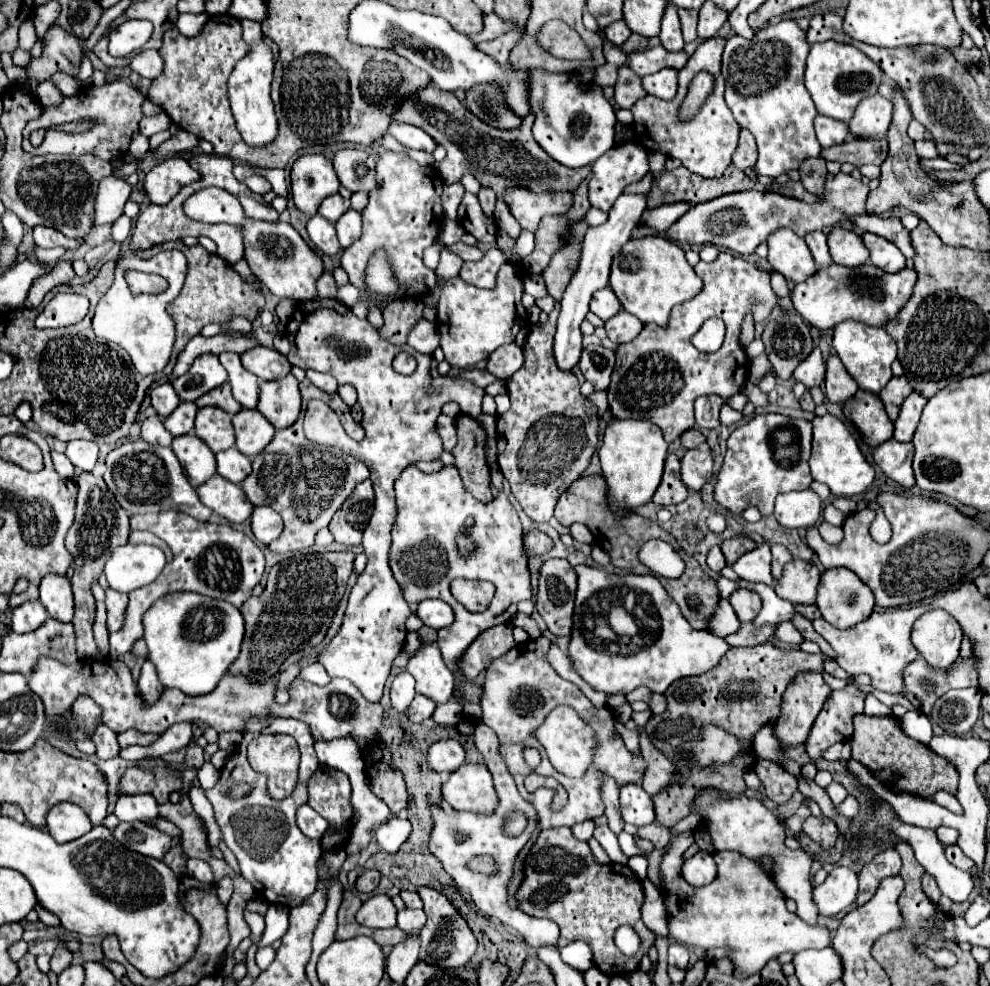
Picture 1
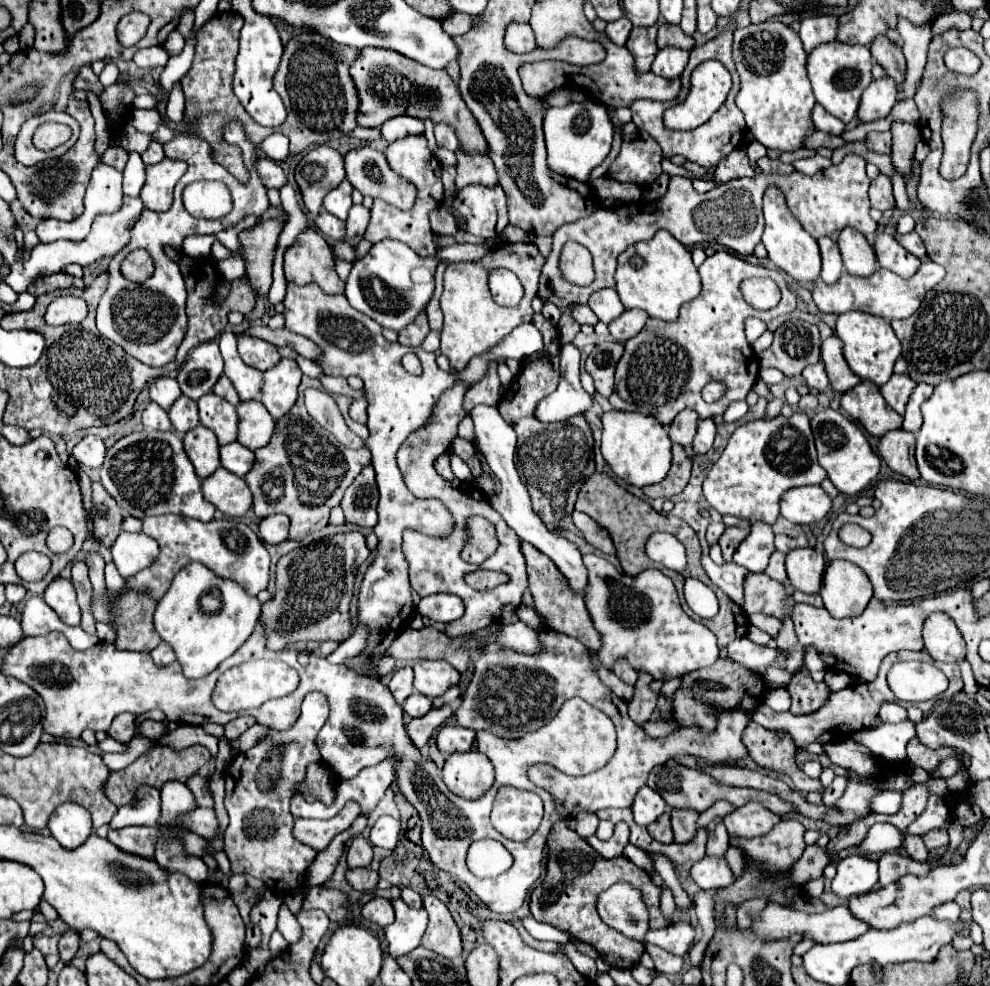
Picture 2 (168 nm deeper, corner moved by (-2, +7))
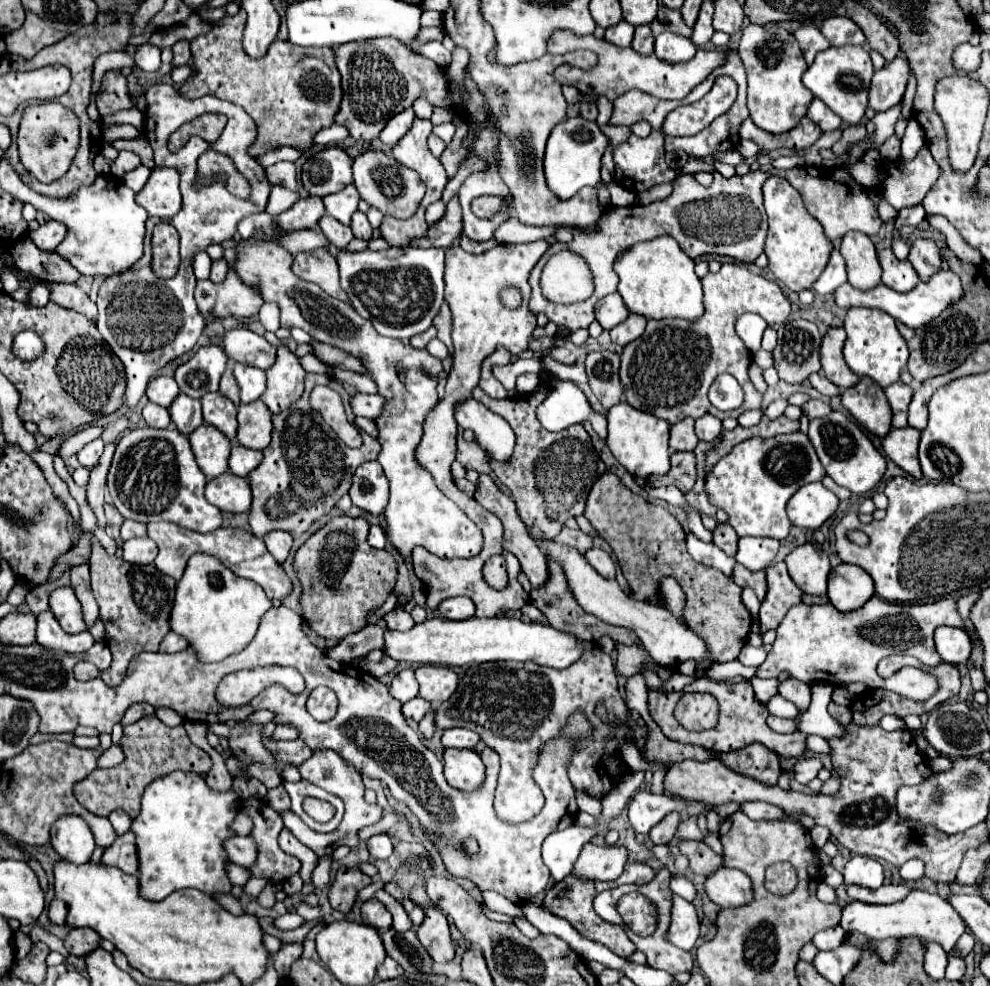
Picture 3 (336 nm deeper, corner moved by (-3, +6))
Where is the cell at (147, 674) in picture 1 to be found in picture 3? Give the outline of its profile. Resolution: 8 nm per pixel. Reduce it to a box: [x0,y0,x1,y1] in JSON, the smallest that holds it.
[161,632,189,652]

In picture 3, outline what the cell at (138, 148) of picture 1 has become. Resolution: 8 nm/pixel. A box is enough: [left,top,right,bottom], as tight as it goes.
[123,166,151,192]

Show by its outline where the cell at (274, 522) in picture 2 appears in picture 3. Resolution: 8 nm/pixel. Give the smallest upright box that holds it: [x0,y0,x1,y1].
[267,532,293,564]

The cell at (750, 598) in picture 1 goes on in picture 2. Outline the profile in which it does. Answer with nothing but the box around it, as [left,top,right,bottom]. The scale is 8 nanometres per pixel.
[742,573,796,619]

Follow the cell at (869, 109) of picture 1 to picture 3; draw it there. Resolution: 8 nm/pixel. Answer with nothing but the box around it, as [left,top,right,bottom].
[869,56,911,112]

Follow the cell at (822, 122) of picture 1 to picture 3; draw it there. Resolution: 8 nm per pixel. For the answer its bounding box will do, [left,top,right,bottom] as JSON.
[807,98,841,132]

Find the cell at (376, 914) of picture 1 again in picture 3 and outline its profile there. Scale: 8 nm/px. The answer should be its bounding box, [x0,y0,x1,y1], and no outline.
[361,898,391,930]

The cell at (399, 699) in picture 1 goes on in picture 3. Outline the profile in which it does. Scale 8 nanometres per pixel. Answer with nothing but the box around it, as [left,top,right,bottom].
[391,668,419,702]

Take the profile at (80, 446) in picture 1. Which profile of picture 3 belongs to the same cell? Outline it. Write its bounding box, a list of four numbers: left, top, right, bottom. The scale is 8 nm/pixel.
[77,438,103,468]

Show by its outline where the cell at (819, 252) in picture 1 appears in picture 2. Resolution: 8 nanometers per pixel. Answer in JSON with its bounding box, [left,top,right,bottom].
[818,237,844,283]

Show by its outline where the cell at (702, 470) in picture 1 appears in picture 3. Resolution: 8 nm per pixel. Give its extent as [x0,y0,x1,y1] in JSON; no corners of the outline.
[695,414,723,442]

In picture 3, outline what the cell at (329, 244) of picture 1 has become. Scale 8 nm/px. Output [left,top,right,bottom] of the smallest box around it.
[319,214,353,248]

